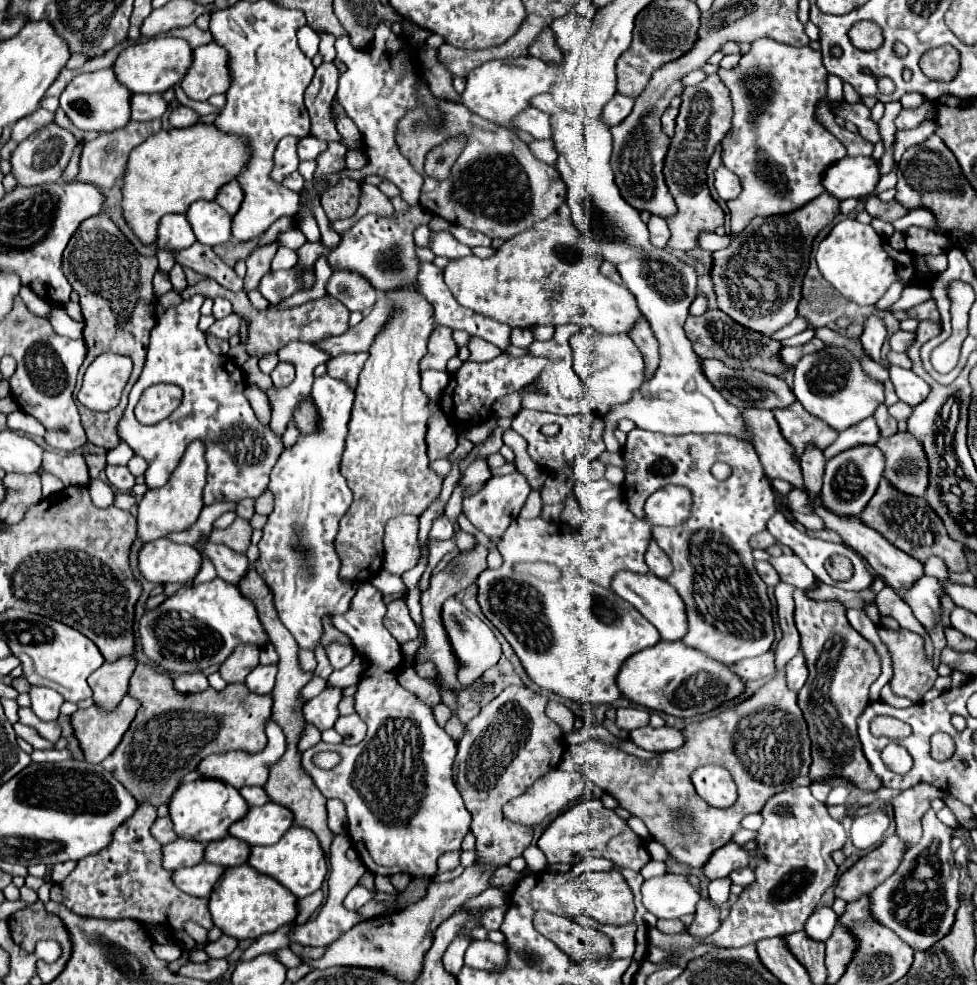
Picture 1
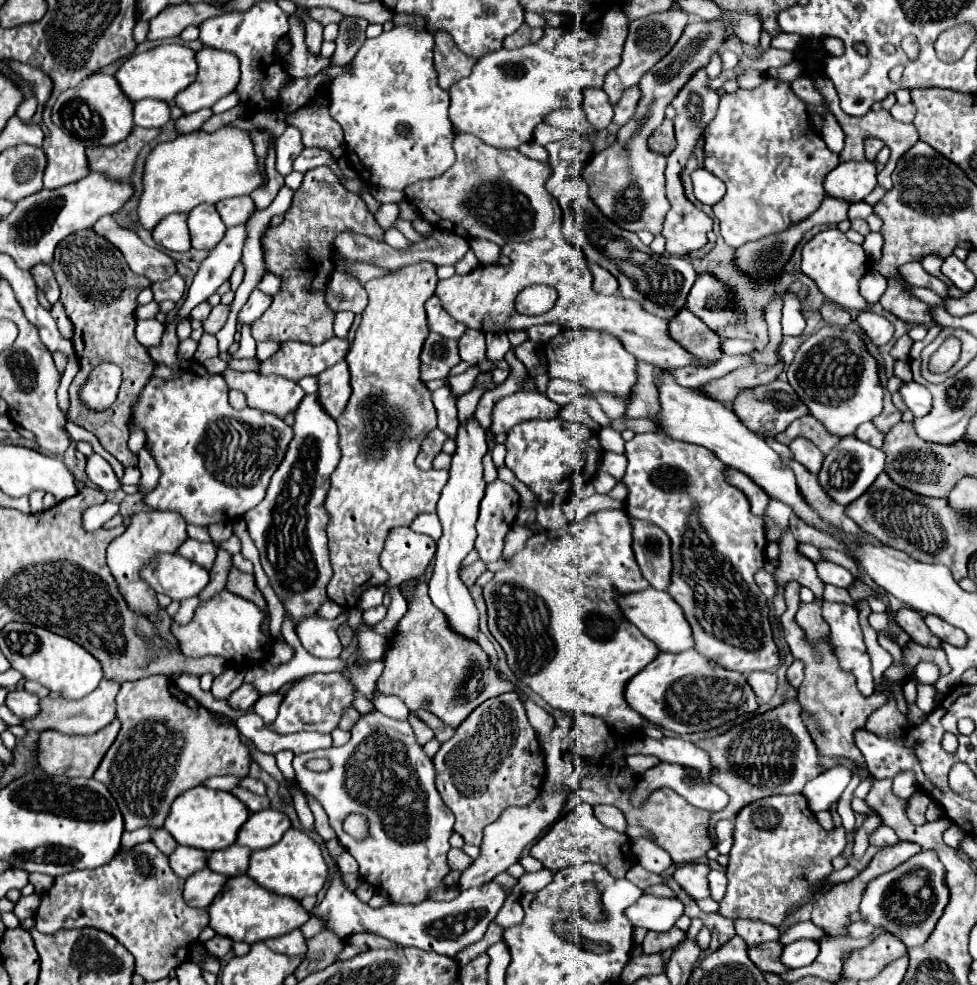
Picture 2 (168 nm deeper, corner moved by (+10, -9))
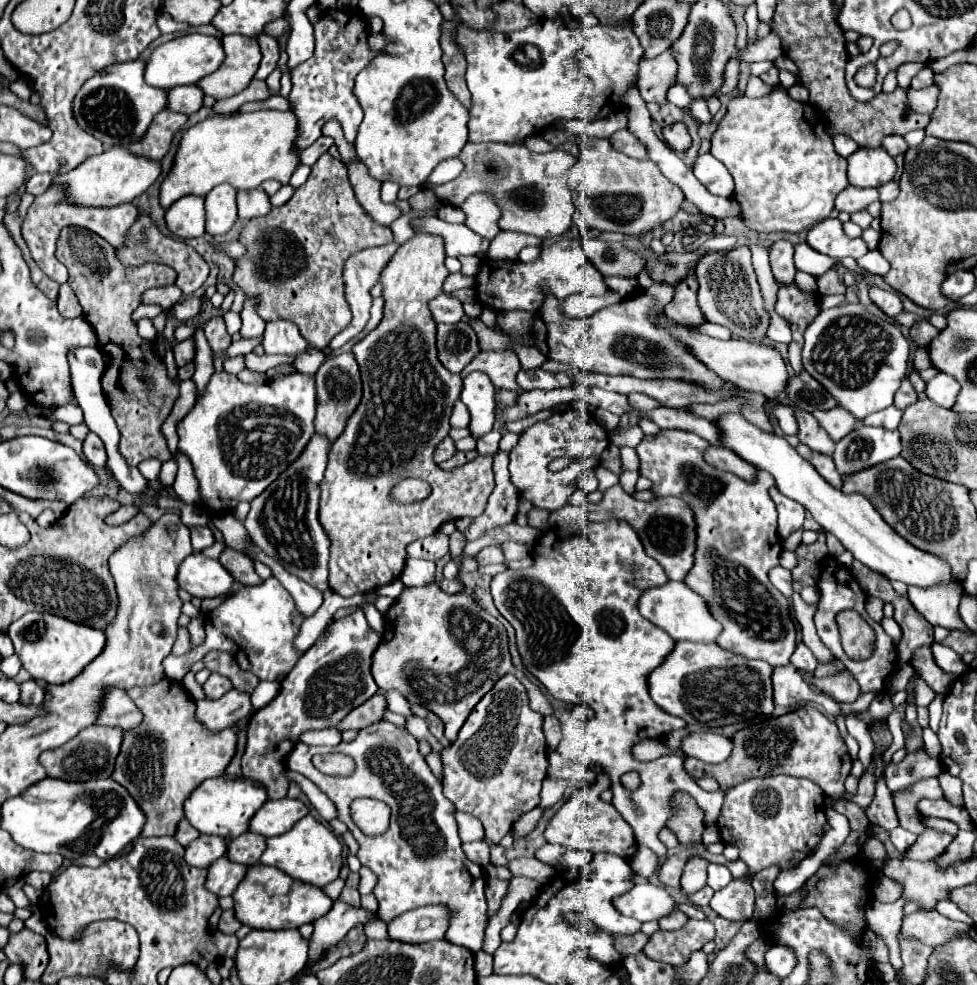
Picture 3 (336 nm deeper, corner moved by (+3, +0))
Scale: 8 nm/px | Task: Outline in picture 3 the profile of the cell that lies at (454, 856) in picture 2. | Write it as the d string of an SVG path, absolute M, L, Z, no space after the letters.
M485 840L463 844L463 852L475 864L481 864L481 866L489 864L489 844Z

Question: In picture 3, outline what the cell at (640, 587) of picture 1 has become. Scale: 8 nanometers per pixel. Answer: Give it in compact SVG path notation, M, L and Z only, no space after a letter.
M667 582L657 588L649 588L639 598L639 612L643 618L665 630L673 636L675 642L691 640L691 642L715 642L721 632L719 622L709 614L705 600L687 588L683 582Z

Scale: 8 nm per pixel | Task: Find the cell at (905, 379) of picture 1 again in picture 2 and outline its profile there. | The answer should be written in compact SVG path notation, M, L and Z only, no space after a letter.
M910 381L900 389L900 393L902 393L908 409L914 413L914 417L924 417L924 415L930 413L930 409L932 409L932 393L928 391L926 385Z

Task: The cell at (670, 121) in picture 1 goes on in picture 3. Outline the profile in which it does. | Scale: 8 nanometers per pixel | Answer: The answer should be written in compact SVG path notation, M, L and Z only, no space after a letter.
M675 122L663 128L663 138L673 150L687 150L691 146L691 136L683 122Z

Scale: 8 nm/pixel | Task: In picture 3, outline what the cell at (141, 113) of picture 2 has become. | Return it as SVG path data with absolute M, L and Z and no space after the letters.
M195 86L171 88L171 90L167 90L167 108L165 110L193 114L201 108L201 100L203 100L203 92Z

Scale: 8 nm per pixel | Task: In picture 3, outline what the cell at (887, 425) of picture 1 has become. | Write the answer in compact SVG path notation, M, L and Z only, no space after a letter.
M905 378L905 380L901 382L901 388L899 388L897 394L895 394L895 402L893 402L893 406L899 408L899 410L905 410L905 408L907 408L909 404L913 404L913 402L917 402L917 394L915 394L911 382Z

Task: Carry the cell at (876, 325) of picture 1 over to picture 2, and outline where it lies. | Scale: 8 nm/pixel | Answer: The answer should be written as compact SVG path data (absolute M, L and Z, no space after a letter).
M868 309L860 311L856 321L860 323L860 327L868 335L868 339L878 347L886 345L894 335L894 325L884 315L878 315L874 311L868 311Z

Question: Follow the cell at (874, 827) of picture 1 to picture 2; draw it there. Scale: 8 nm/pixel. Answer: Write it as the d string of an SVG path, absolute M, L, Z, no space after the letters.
M882 825L882 827L878 827L872 835L870 835L870 845L876 845L876 847L890 847L890 845L896 845L900 839L896 837L896 833L890 829L890 827L886 827L886 825Z

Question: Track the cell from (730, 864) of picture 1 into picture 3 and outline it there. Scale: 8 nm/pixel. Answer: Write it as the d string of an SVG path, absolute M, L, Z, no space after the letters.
M691 856L687 860L683 876L681 876L681 888L687 894L699 892L707 884L707 866L709 866L709 862L699 856Z

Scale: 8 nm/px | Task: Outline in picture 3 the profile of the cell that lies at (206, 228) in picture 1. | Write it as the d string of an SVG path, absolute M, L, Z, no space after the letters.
M229 184L215 186L205 196L205 232L211 236L227 234L237 220L237 206L235 206L237 190Z

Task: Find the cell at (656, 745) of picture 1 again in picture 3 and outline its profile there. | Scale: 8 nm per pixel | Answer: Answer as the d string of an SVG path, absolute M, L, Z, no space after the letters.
M693 732L681 740L685 756L693 756L707 764L719 764L731 754L731 740L713 732Z

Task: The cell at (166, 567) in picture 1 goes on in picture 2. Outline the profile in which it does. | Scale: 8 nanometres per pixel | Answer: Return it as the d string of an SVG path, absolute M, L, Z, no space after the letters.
M162 553L142 569L142 577L156 589L156 593L164 593L174 601L190 599L200 595L200 591L208 585L210 573L200 565L184 559L182 555Z

